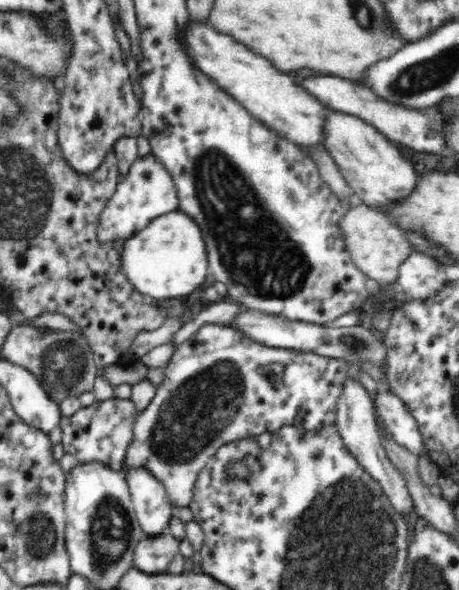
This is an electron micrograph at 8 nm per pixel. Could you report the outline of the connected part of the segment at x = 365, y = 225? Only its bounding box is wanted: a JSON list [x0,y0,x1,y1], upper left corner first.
[338,204,412,283]

